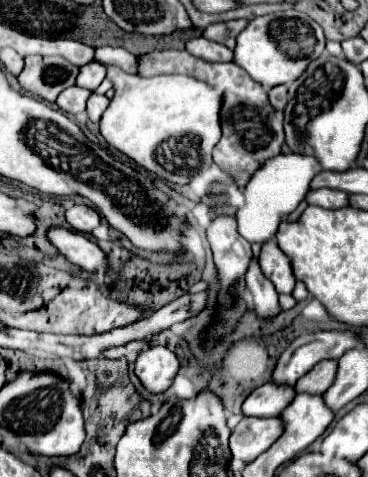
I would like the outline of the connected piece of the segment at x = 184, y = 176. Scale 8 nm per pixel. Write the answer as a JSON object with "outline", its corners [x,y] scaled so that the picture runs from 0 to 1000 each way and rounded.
{"outline":[[[288,138],[288,159],[304,168],[315,197],[299,210],[299,222],[277,239],[272,252],[272,277],[288,289],[288,298],[359,335],[370,335],[397,356],[429,365],[451,382],[467,386],[511,386],[527,369],[549,365],[576,348],[576,314],[587,298],[598,294],[598,214],[603,197],[592,184],[565,180],[560,172],[543,172],[522,159],[489,159],[489,155],[440,155],[440,159],[359,159],[326,147],[321,138]]]}

